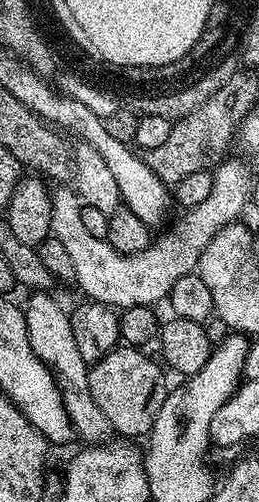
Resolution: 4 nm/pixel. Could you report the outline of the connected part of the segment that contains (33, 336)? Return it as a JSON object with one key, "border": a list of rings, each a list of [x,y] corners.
{"border":[[[33,291],[24,305],[25,326],[28,328],[29,343],[37,358],[54,373],[54,381],[61,390],[62,403],[68,409],[75,433],[87,443],[96,444],[103,441],[111,431],[110,422],[91,396],[88,388],[89,363],[77,351],[73,339],[70,315],[66,308],[56,302],[49,291]]]}

